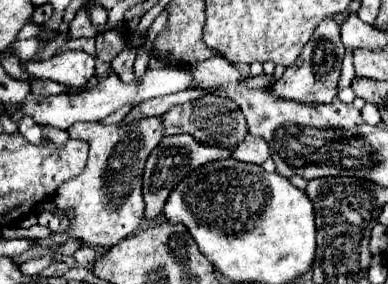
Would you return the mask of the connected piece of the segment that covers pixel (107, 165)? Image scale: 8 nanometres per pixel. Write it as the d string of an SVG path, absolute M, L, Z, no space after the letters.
M143 118L129 126L75 122L67 132L71 138L87 140L91 150L83 172L57 188L53 196L53 204L59 210L57 214L65 214L67 210L75 212L75 216L69 218L67 230L71 238L93 246L115 246L141 226L145 210L141 196L141 178L147 156L163 138L159 118Z

